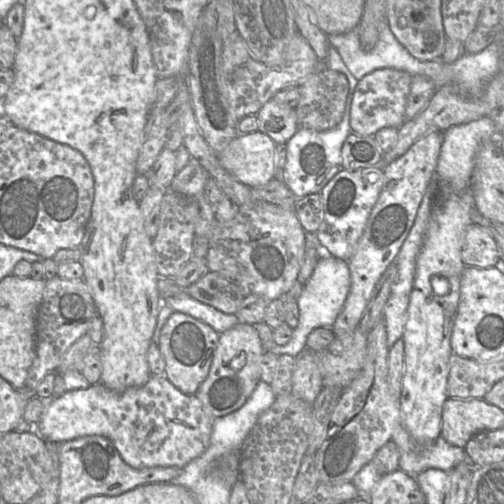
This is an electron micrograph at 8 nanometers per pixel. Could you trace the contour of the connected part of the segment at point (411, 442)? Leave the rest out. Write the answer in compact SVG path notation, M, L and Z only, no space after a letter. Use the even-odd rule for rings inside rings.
M402 424L397 425L391 440L396 443L400 452L398 469L413 477L429 468L450 472L461 462L468 460L464 448L448 443L442 436L430 444L416 442Z

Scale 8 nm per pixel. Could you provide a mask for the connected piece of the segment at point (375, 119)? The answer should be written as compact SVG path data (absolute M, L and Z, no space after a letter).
M393 68L377 69L358 80L350 109L350 128L360 136L373 136L384 127L399 127L405 121L405 107L413 76Z

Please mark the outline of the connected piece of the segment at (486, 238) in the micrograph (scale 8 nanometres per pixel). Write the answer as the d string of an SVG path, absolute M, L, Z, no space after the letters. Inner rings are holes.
M472 223L464 232L460 257L465 266L490 268L500 266L500 252L492 233Z

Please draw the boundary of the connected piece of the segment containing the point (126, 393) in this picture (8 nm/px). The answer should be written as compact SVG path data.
M151 375L143 386L129 387L122 392L109 389L99 382L85 389L65 391L58 398L41 400L46 401L46 407L37 433L43 439L53 443L64 443L83 436L104 436L111 441L123 461L135 469L157 466L183 468L209 446L215 419L204 411L195 394L182 393L165 375Z

